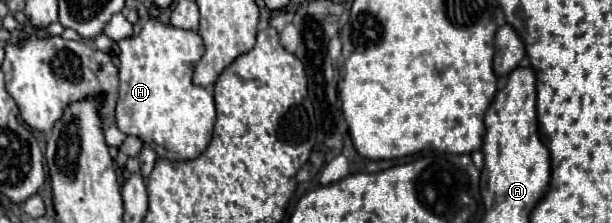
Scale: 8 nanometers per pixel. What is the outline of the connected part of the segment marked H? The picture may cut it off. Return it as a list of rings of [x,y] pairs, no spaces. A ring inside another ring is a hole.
[[[150,18],[136,38],[124,38],[120,46],[120,98],[116,106],[118,128],[142,140],[160,158],[198,158],[212,140],[216,120],[210,90],[192,84],[192,72],[202,58],[204,44],[198,32],[178,30]]]

